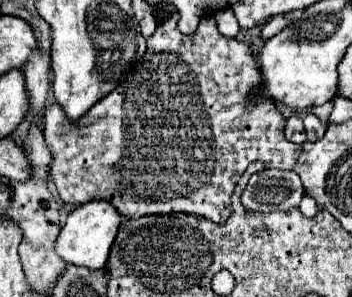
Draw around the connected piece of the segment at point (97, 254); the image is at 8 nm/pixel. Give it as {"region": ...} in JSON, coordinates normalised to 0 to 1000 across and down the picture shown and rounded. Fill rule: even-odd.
{"region":[[[293,673],[247,680],[236,694],[213,700],[190,727],[190,747],[168,781],[168,801],[156,808],[156,848],[168,855],[168,869],[179,869],[185,889],[213,889],[213,896],[241,896],[253,909],[281,909],[304,882],[310,835],[327,808],[338,754],[344,754],[344,727],[332,721],[332,707],[310,680],[293,680]]]}

